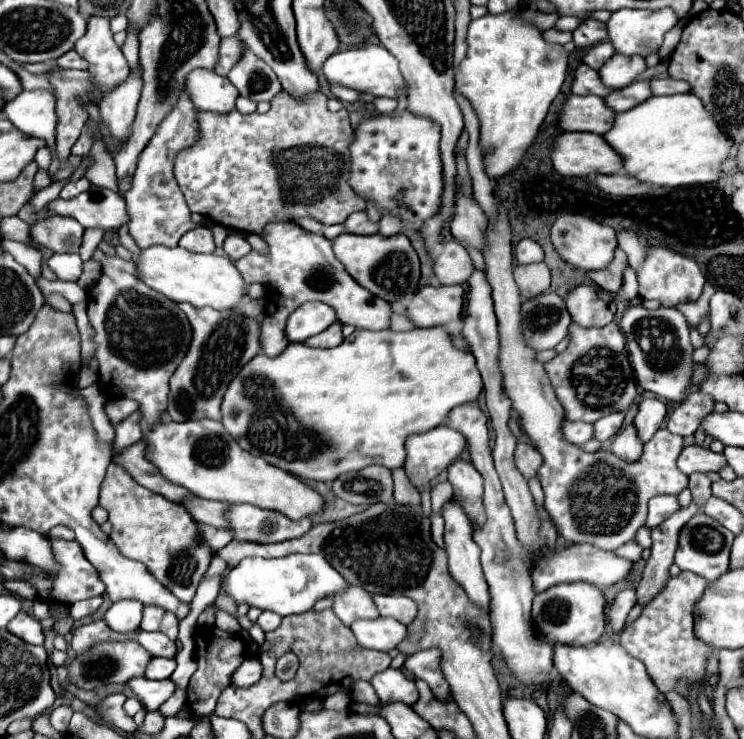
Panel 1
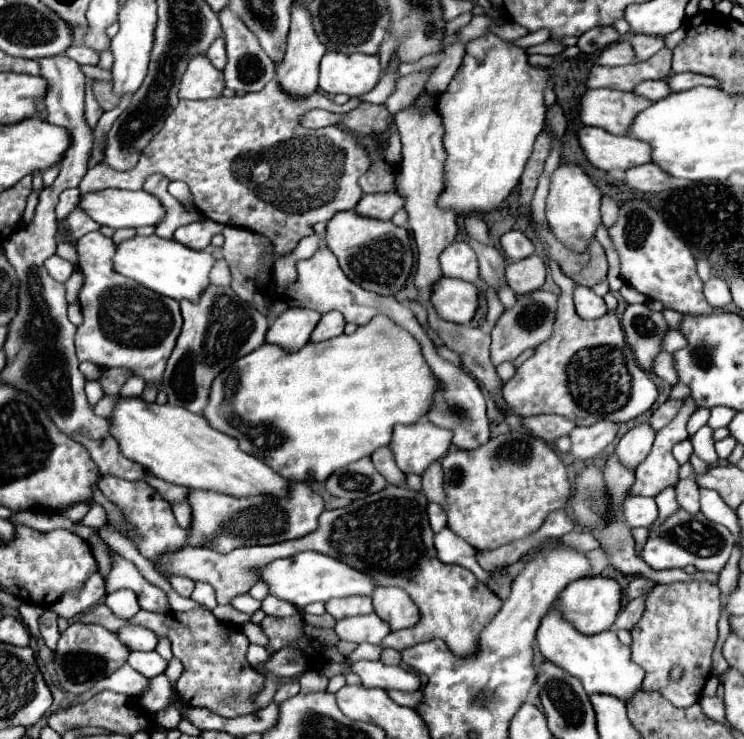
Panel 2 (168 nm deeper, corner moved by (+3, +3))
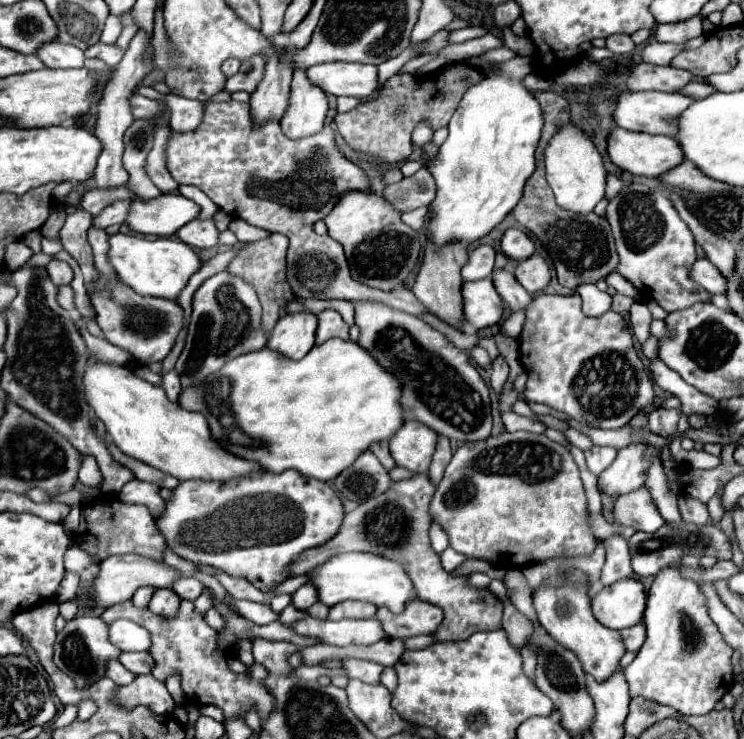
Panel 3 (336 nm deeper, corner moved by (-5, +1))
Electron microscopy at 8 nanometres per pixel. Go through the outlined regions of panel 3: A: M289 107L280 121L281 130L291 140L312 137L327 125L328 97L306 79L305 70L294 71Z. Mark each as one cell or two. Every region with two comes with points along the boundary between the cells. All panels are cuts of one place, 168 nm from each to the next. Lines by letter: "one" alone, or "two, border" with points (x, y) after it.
A: one

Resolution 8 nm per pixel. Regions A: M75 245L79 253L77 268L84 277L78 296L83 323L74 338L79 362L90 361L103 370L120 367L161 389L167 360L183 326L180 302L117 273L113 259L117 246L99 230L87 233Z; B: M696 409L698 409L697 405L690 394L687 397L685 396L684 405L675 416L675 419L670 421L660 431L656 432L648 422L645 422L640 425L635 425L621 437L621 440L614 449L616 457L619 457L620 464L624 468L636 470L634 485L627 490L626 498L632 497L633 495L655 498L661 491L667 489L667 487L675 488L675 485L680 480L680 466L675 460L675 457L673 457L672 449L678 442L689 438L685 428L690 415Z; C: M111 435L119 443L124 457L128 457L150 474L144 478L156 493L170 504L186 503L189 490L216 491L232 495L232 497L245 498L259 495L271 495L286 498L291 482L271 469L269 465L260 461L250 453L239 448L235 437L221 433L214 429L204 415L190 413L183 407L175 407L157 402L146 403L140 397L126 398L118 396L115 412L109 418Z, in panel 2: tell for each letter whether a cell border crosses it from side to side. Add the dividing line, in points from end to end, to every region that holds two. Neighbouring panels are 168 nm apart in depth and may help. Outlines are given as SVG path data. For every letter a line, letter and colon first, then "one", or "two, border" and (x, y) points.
A: one
B: two, border (656, 432), (650, 450), (636, 469)
C: two, border (150, 474), (152, 473), (172, 484), (184, 486), (188, 490)

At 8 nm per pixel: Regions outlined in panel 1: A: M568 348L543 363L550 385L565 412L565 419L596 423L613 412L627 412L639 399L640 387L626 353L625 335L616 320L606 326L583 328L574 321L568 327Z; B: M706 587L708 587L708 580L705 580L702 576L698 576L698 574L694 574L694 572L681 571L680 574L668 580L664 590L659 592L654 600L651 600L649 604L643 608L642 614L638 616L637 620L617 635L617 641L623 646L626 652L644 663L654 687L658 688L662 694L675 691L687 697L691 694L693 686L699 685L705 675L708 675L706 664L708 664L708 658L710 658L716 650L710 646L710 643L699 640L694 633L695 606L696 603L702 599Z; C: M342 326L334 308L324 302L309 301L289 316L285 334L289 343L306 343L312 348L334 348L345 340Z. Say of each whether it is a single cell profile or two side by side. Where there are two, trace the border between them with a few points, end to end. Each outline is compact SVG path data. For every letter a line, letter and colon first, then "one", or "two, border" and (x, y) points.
A: one
B: one
C: two, border (338, 321), (334, 321), (312, 335), (305, 342)

